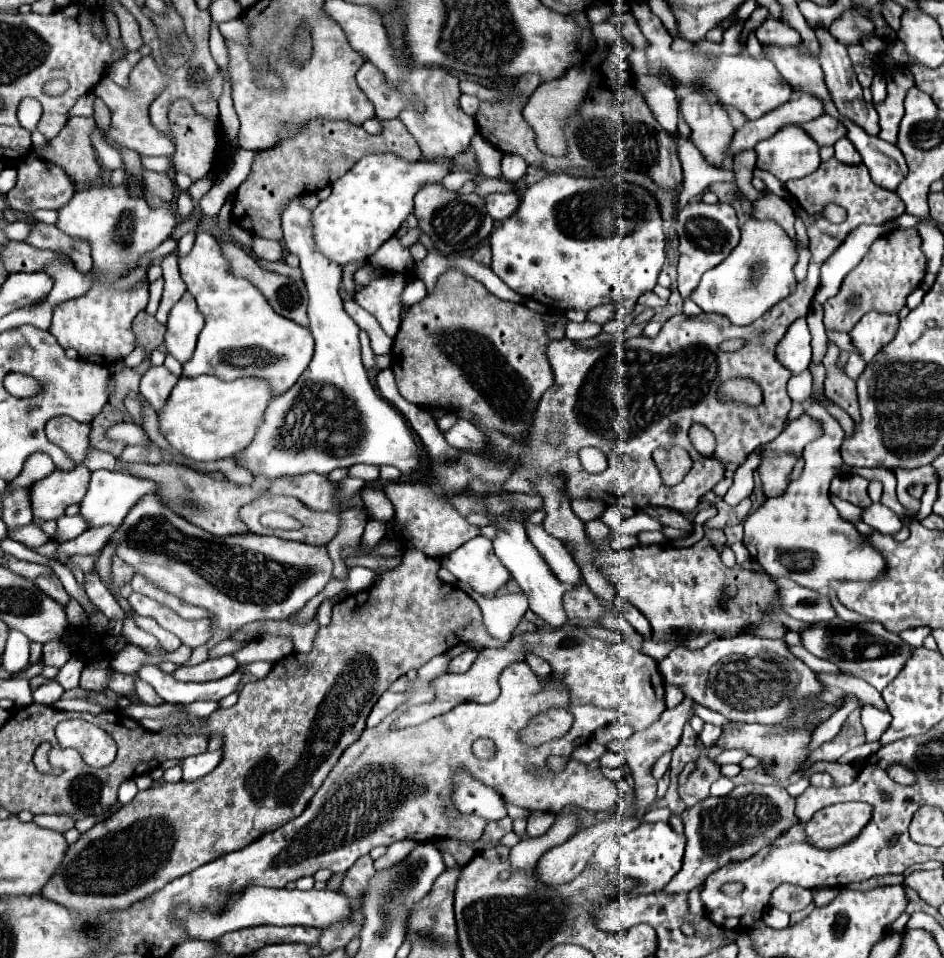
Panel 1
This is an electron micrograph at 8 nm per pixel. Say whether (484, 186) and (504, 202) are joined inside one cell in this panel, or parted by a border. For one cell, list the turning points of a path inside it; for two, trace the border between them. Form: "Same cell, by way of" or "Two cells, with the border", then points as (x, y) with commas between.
Two cells, with the border (485, 198), (486, 195), (489, 195), (490, 193), (503, 193), (514, 191)

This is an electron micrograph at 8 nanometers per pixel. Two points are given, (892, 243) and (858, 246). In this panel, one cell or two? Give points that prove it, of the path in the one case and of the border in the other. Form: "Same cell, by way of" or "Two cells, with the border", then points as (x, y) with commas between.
Two cells, with the border (823, 308), (825, 308), (825, 304), (829, 300), (833, 300), (835, 296), (838, 296), (843, 280), (866, 257), (874, 241), (895, 230), (917, 230)

